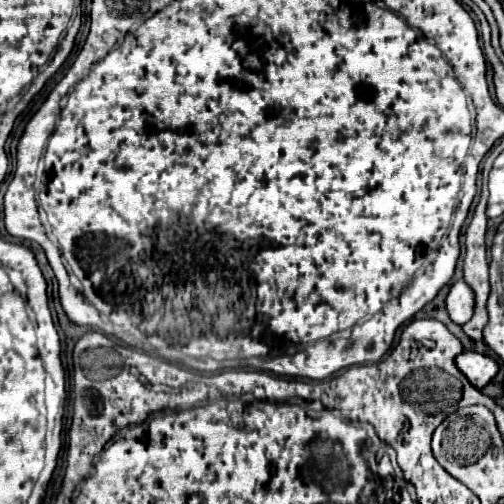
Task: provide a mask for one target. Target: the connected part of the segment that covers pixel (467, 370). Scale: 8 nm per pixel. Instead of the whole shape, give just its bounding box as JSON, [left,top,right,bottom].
[454,352,498,390]

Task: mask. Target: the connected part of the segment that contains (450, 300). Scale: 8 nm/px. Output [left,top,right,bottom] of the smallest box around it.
[446,280,474,326]

